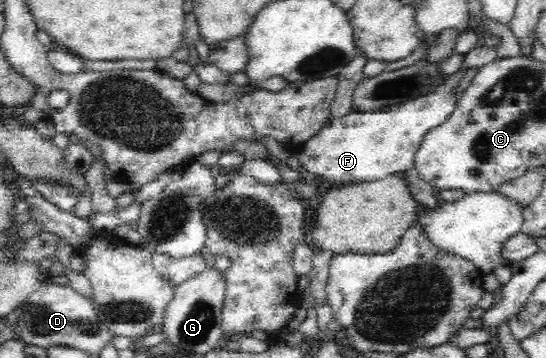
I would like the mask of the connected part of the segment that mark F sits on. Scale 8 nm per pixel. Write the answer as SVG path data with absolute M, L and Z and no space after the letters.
M458 70L446 77L436 90L413 101L394 104L380 111L352 112L332 118L302 149L292 151L292 155L308 173L334 184L376 181L391 174L400 174L413 167L414 156L423 137L443 124L455 111L454 87L462 77L464 75L460 75Z

